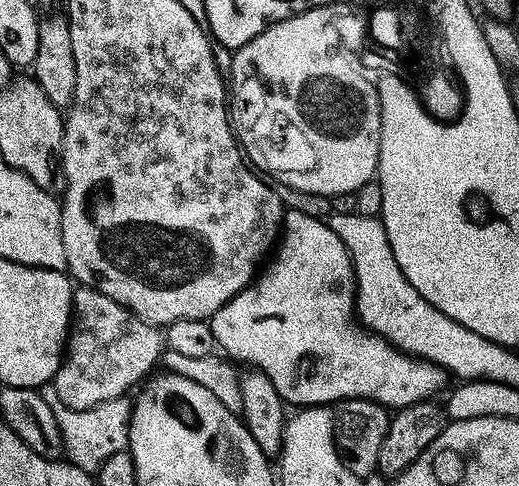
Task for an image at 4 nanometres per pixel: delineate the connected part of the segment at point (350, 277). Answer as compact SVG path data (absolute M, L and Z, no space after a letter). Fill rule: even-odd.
M288 209L284 213L283 224L285 227L283 237L276 247L274 253L274 256L276 256L270 268L265 272L263 270L244 289L240 290L231 301L223 304L223 308L219 308L219 312L213 314L211 325L218 347L230 359L236 360L238 363L243 362L241 363L242 365L262 370L271 382L275 384L276 391L279 392L281 398L288 405L293 406L295 404L294 406L299 408L316 405L329 406L346 398L370 398L386 408L398 410L413 403L432 399L435 396L433 394L439 391L446 384L447 380L449 381L448 371L442 369L441 366L435 365L433 362L407 354L396 346L391 345L390 342L380 335L359 327L356 317L356 278L354 276L353 261L346 250L346 246L339 239L338 234L328 226L324 219L308 216L307 213L299 212L298 210Z

